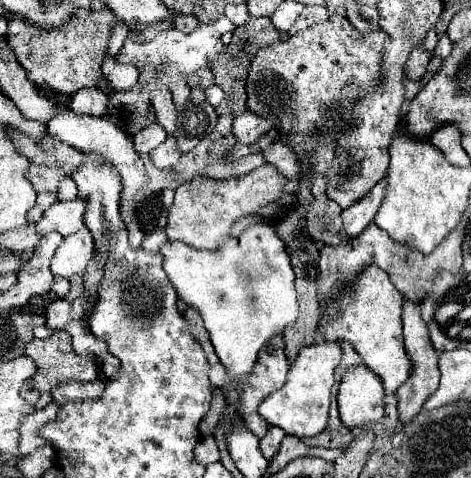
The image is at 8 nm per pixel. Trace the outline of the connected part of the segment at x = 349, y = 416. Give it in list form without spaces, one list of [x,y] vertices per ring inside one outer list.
[[[365,364],[353,366],[345,372],[337,402],[339,418],[349,428],[363,428],[383,416],[383,382]]]

